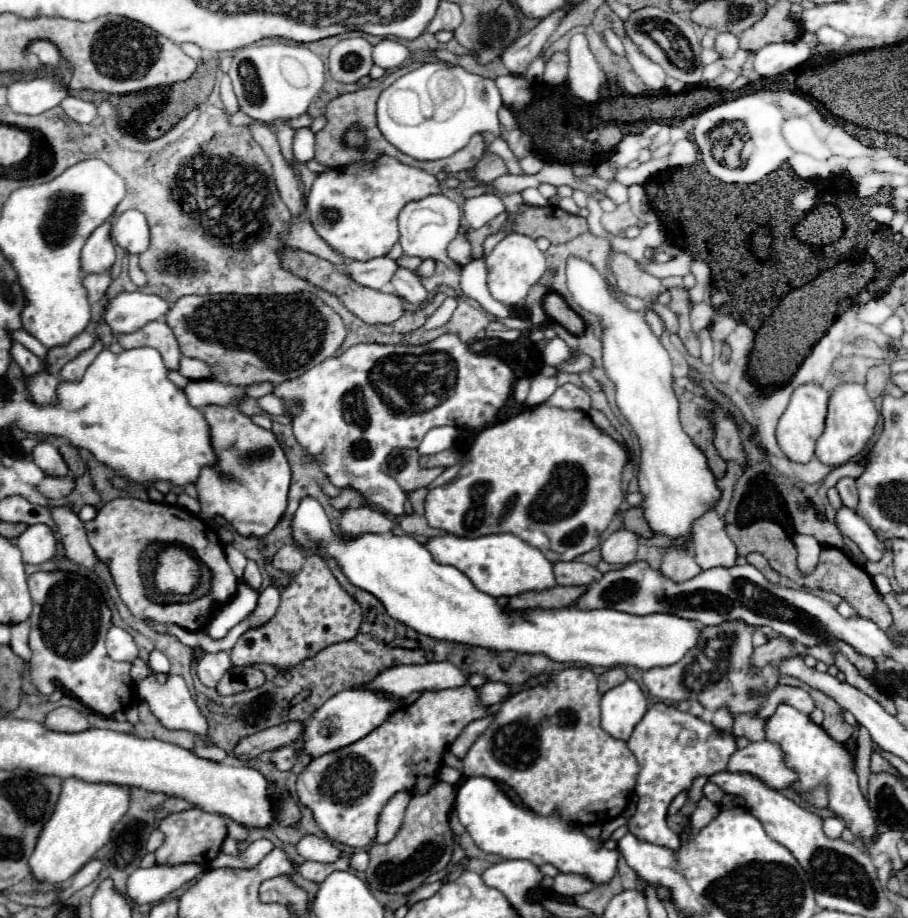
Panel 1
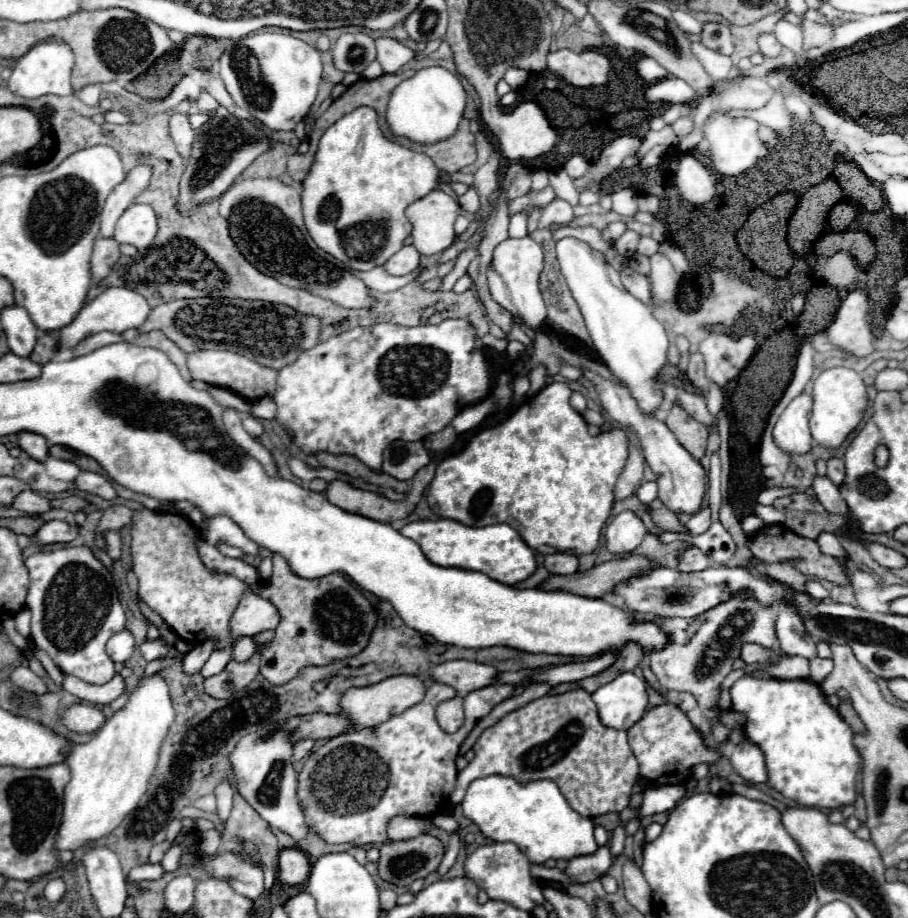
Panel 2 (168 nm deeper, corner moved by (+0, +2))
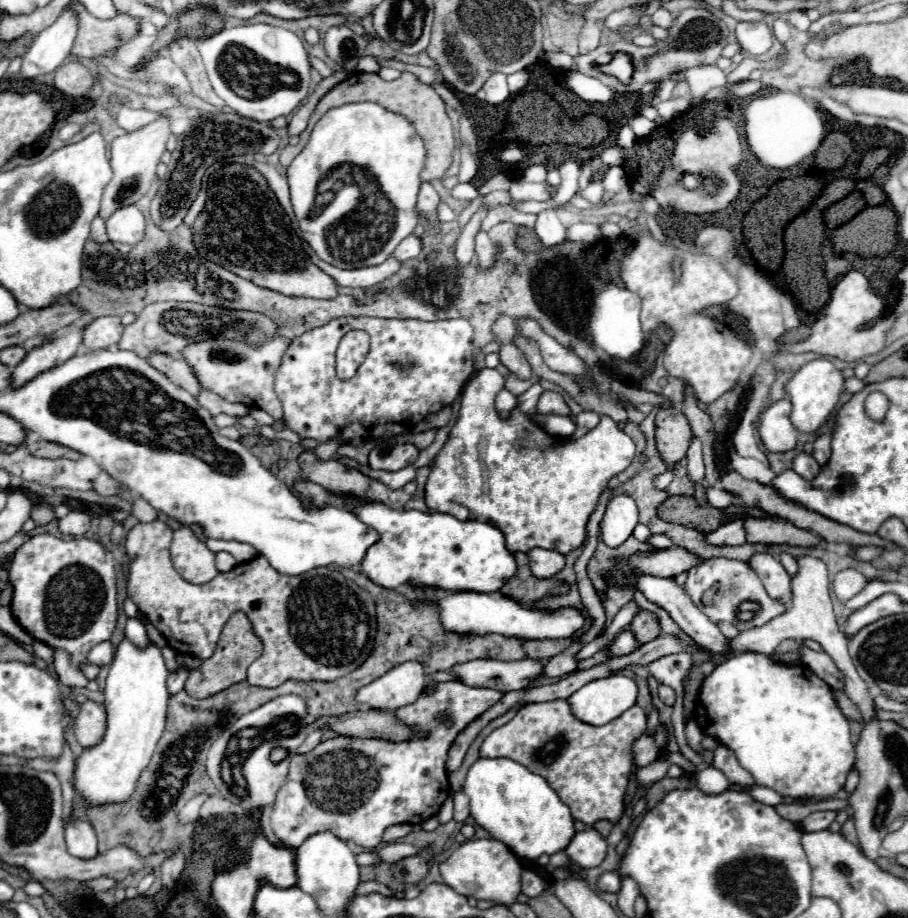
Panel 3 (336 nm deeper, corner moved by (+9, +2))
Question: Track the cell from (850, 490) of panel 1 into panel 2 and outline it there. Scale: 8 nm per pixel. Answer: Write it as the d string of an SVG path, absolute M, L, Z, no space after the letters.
M833 457L833 459L827 461L827 477L829 477L835 485L841 485L841 483L843 483L843 477L845 477L845 465L843 465L843 459Z

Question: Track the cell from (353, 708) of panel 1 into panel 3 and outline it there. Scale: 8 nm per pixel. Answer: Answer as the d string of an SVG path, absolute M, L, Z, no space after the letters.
M412 661L394 667L380 679L362 687L354 699L362 709L368 707L378 711L396 711L398 707L414 703L424 687L426 673L420 663Z

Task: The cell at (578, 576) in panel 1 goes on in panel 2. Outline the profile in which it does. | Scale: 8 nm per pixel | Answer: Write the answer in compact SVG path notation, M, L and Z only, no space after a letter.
M551 553L551 555L545 555L545 567L553 575L571 575L571 573L577 573L579 563L573 553Z

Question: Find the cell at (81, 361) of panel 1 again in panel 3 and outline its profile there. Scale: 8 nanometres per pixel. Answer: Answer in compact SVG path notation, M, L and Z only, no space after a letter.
M98 317L86 327L82 349L94 351L102 347L114 347L118 345L122 331L124 327L120 323L120 317Z

